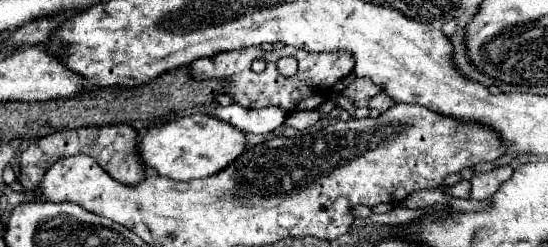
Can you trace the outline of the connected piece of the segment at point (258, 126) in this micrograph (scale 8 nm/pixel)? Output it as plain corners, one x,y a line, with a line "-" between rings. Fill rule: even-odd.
237,104
217,106
213,110
213,116
229,122
231,126
243,132
253,132
253,134
269,134
275,128
279,128
287,118
285,110
275,106
261,108
261,110
245,110
243,106
237,106

